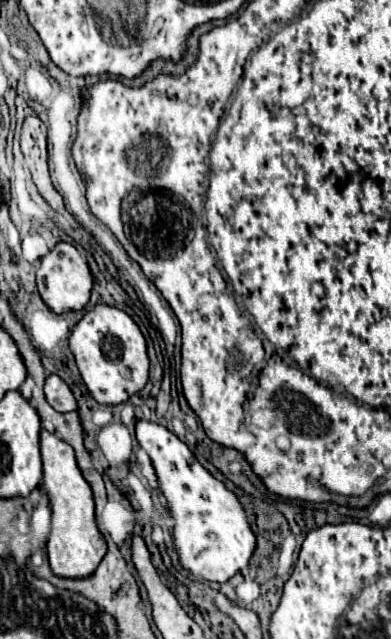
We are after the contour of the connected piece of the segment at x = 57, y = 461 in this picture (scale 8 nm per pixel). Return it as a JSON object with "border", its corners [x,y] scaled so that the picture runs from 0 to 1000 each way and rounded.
{"border":[[[107,674],[102,681],[107,709],[107,765],[128,784],[133,797],[133,828],[123,837],[123,881],[138,900],[164,906],[215,906],[230,903],[271,869],[271,847],[240,815],[240,778],[235,765],[210,746],[189,703],[153,690],[143,681]]]}

